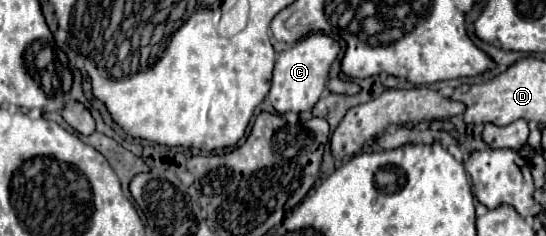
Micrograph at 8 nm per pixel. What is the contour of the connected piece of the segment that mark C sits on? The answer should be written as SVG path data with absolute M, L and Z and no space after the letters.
M311 34L303 40L299 40L295 46L289 50L283 50L277 54L275 68L273 68L273 80L271 80L271 90L269 90L269 102L279 114L285 112L303 112L311 110L321 92L325 90L325 80L329 74L329 66L337 58L341 46L335 38L325 36L325 34Z

